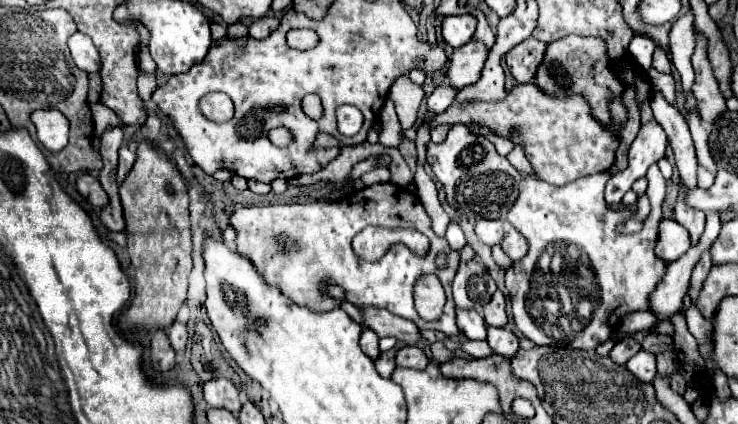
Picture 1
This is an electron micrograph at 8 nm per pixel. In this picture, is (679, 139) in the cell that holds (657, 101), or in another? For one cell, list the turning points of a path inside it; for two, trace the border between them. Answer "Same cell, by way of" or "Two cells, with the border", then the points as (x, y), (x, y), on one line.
Same cell, by way of (678, 125)

